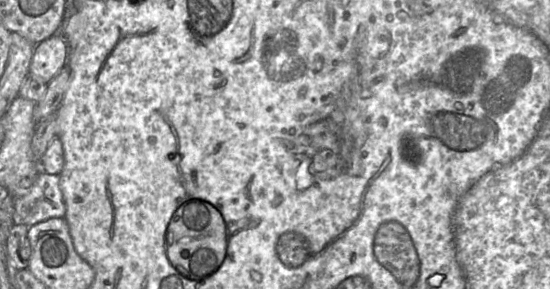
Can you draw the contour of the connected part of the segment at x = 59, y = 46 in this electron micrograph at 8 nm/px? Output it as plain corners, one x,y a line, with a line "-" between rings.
53,35
35,46
29,75
49,83
68,61
68,43
64,37

